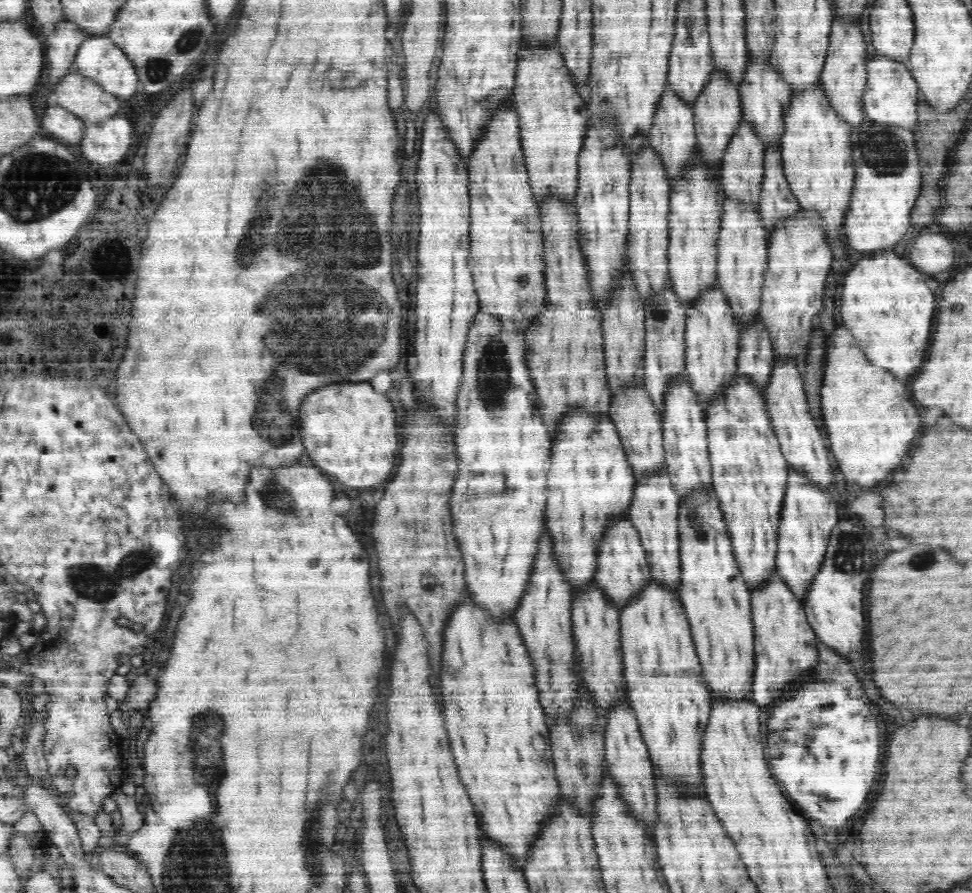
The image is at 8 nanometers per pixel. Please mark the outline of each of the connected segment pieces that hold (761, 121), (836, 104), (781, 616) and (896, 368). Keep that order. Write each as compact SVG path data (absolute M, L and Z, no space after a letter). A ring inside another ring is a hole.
M750 59L749 70L745 72L739 87L739 99L742 107L742 120L753 128L763 146L780 146L781 136L785 132L785 116L791 107L792 92L786 82L779 78L769 62L766 65L756 65Z
M833 19L830 32L830 46L826 55L826 64L821 72L822 90L827 96L831 110L842 118L847 126L860 126L864 120L865 106L862 106L862 96L867 83L866 44L860 27L851 26L849 20Z
M772 576L772 582L768 582L758 592L751 592L751 604L756 652L751 698L754 704L766 706L776 702L784 694L784 688L804 678L802 672L810 670L814 664L817 666L820 662L817 647L820 642L807 621L802 602L791 594L779 576ZM798 672L800 676L794 676Z
M874 254L862 258L844 278L844 326L856 336L868 360L890 370L896 378L906 378L918 372L930 344L936 300L924 278L922 272L914 270L914 266L898 254Z

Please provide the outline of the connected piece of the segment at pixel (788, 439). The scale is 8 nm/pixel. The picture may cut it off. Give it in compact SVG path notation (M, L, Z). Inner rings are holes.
M775 362L770 380L765 390L765 401L771 426L778 437L782 454L786 458L788 468L803 476L811 486L830 488L834 482L827 445L818 429L816 419L810 413L810 407L803 389L801 365L798 362Z

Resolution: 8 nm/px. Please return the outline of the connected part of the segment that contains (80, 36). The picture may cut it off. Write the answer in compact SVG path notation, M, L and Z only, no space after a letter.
M68 20L56 24L54 32L46 38L46 68L50 76L59 80L68 74L70 66L75 62L75 53L86 40L86 34L78 26Z

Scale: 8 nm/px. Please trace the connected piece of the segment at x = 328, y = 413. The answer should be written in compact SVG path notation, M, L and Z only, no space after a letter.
M334 384L326 388L317 388L314 396L301 404L300 408L301 441L308 456L322 468L326 474L334 476L338 482L352 486L352 488L368 488L382 484L390 478L396 456L392 454L398 448L398 434L396 434L396 412L390 400L378 394L370 384Z

